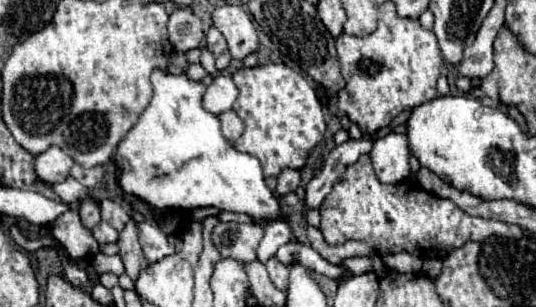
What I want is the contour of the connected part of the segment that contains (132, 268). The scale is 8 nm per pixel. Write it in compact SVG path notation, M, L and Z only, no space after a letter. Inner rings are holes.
M131 218L125 226L125 230L119 234L119 256L125 264L125 272L129 278L137 278L139 270L141 270L141 244L139 244L139 230L137 230L137 222Z

